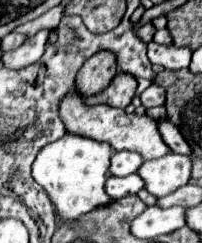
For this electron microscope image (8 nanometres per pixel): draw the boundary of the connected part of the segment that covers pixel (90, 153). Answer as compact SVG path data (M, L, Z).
M66 132L62 138L46 144L38 152L32 166L32 176L42 188L46 188L54 204L54 210L64 220L78 220L82 214L94 210L96 206L112 202L112 198L104 192L104 182L106 182L106 172L110 166L112 152L114 150L110 150L108 144Z

